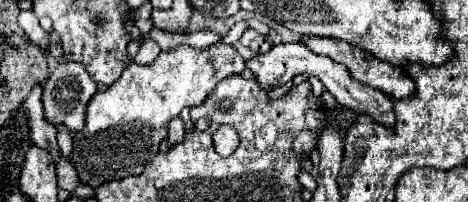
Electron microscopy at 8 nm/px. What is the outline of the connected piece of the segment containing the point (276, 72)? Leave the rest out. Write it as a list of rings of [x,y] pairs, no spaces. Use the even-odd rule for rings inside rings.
[[[301,42],[271,46],[269,52],[259,54],[259,56],[247,60],[247,68],[255,74],[257,84],[259,84],[261,90],[265,90],[265,92],[269,92],[271,88],[281,86],[281,84],[285,84],[285,82],[291,82],[297,74],[317,76],[317,78],[323,82],[325,90],[331,92],[341,106],[351,108],[351,110],[355,110],[357,114],[365,114],[365,116],[373,118],[375,122],[383,124],[383,126],[389,128],[389,130],[395,128],[393,102],[391,102],[391,98],[389,98],[387,94],[383,94],[381,90],[369,88],[367,84],[361,84],[361,82],[353,80],[353,78],[349,76],[349,70],[347,70],[343,64],[333,64],[329,58],[323,58],[323,56],[313,54],[313,52],[311,52],[309,48],[305,48],[305,44],[301,44]]]

